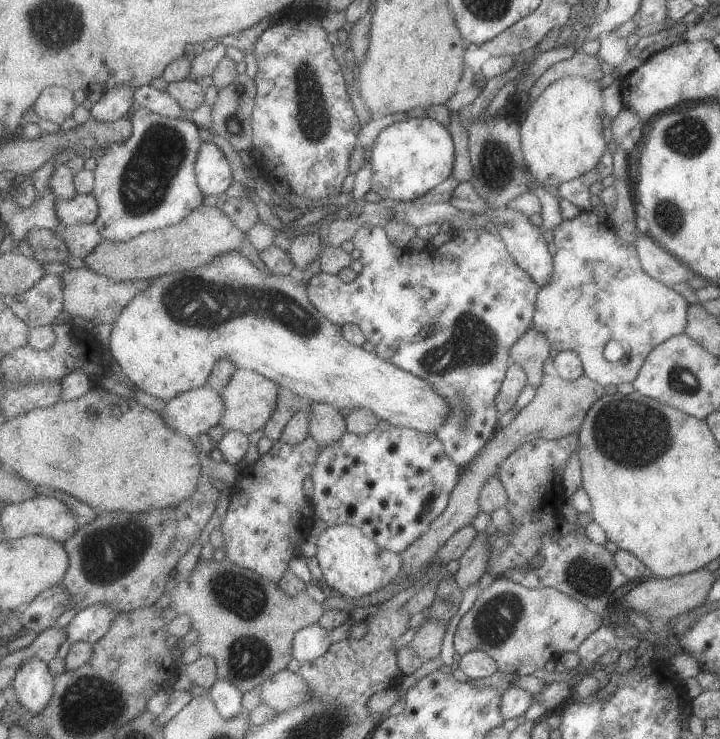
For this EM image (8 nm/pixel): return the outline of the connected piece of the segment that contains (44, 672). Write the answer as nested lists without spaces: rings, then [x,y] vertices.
[[[34,659],[19,670],[13,690],[26,712],[42,714],[54,698],[56,677],[46,661]]]

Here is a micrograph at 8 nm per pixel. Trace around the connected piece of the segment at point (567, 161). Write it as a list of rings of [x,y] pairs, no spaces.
[[[567,76],[550,84],[542,94],[523,112],[521,117],[521,147],[531,174],[544,186],[559,187],[563,182],[578,178],[592,169],[596,169],[607,147],[603,137],[602,118],[603,88],[599,80],[593,81],[583,76]]]

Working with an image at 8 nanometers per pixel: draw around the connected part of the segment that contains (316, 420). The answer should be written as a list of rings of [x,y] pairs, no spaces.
[[[307,402],[311,408],[311,432],[322,446],[332,446],[349,432],[349,420],[338,407],[328,403]]]

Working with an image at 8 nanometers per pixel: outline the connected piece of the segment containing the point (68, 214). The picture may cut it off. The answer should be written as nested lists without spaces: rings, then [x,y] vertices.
[[[79,194],[70,200],[57,197],[57,213],[64,227],[95,223],[101,215],[98,197]]]

